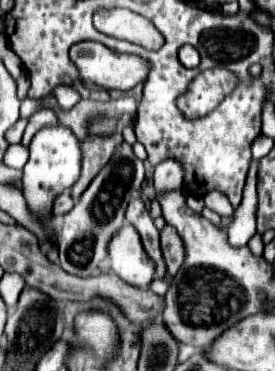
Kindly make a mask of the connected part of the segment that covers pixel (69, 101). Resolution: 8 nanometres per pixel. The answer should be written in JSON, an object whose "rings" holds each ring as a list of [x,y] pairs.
{"rings":[[[58,85],[54,88],[54,96],[62,108],[72,108],[80,101],[80,94],[72,86]]]}

